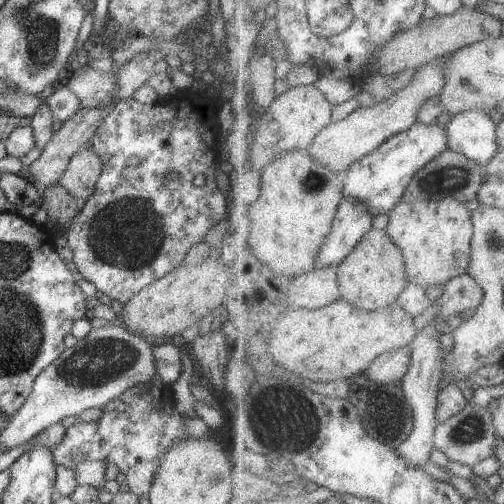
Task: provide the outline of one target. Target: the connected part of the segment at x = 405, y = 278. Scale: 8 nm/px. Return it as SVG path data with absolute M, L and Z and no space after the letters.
M386 229L370 230L351 257L338 268L338 272L343 299L368 311L399 303L402 294L411 284L406 255Z

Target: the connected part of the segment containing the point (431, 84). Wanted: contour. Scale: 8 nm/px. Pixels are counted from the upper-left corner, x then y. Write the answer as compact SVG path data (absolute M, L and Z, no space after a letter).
M448 55L440 57L436 62L422 66L417 70L410 84L406 88L394 92L388 100L377 103L372 108L358 107L344 120L328 126L310 146L310 154L320 164L330 166L332 170L344 174L350 170L352 164L373 154L396 134L408 131L419 123L420 110L424 108L424 104L428 104L430 98L442 95L448 84L446 68L448 68Z

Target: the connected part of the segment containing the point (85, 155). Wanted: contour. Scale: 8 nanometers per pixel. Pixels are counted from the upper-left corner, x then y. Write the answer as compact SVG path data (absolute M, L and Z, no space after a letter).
M85 147L70 158L65 173L60 176L59 184L82 204L94 193L101 172L100 156L92 148Z

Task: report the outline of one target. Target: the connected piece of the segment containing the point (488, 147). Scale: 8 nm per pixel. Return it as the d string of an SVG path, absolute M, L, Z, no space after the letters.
M486 110L458 113L446 128L450 135L450 149L480 162L485 168L501 151L500 125Z

